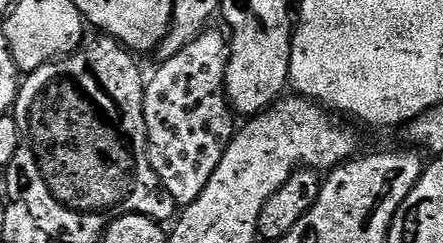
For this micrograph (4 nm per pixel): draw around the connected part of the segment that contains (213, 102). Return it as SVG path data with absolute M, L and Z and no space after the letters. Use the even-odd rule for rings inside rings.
M205 29L198 38L191 40L171 60L160 63L153 75L148 75L143 100L143 116L145 117L145 139L147 140L147 156L151 160L151 168L155 168L155 176L167 188L170 196L177 201L178 207L190 206L199 200L199 192L207 188L207 180L215 176L215 168L219 168L219 160L223 160L223 152L235 133L235 115L225 97L225 73L229 63L229 39L224 33Z

